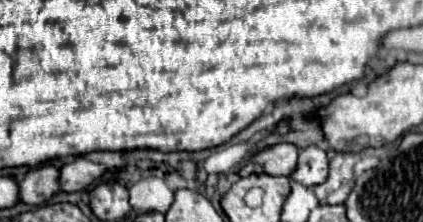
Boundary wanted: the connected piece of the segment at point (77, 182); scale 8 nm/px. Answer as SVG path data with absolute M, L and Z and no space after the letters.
M77 158L75 162L61 166L59 186L63 192L79 192L79 190L87 188L95 178L99 178L107 170L109 168L103 164L95 164L85 158Z

